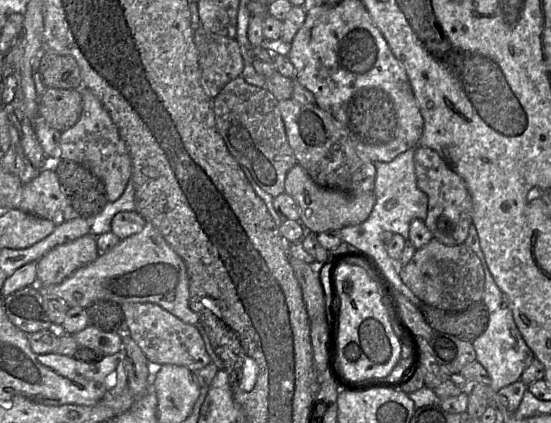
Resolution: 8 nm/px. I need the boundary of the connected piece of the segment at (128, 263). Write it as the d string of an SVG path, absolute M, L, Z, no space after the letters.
M146 223L144 228L137 234L129 236L124 239L120 239L120 241L107 253L101 253L93 262L77 269L70 276L65 278L58 284L54 285L37 285L38 291L41 294L43 299L59 299L66 303L66 305L72 308L86 308L89 305L93 304L97 301L109 301L113 302L117 305L122 305L126 303L153 303L159 305L161 308L181 320L190 325L196 324L198 320L198 316L196 313L190 310L189 308L189 287L188 287L188 276L185 264L180 256L170 247L170 245L165 241L162 235L149 223Z

